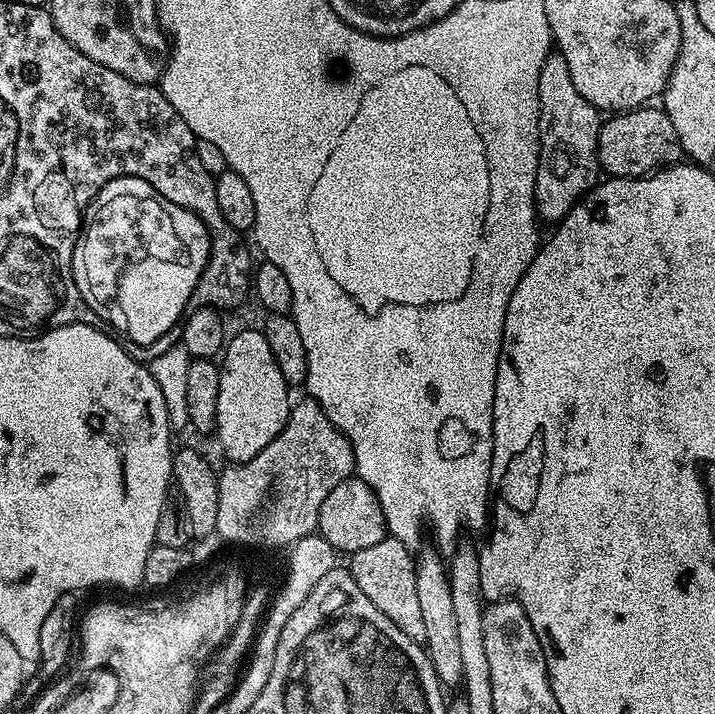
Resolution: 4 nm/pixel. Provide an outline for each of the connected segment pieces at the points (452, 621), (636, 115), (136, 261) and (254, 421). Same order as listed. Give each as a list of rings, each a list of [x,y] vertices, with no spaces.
[[[424,552],[416,556],[416,581],[418,582],[418,603],[420,603],[426,638],[423,647],[428,653],[434,666],[436,676],[441,685],[459,685],[464,679],[462,674],[462,657],[458,647],[458,629],[454,605],[450,598],[450,582],[446,569],[446,560],[439,556],[441,553]]]
[[[641,106],[627,112],[612,114],[600,125],[596,162],[599,171],[609,177],[650,176],[657,170],[681,163],[683,156],[684,151],[678,142],[678,133],[674,131],[674,122],[670,122],[663,107]]]
[[[119,176],[102,186],[82,217],[80,235],[72,251],[74,282],[90,310],[98,314],[109,329],[117,328],[112,330],[125,341],[133,340],[133,345],[152,346],[181,323],[204,273],[211,245],[206,226],[190,210],[162,198],[162,194],[142,178]]]
[[[259,327],[244,328],[225,343],[219,361],[218,406],[216,407],[215,439],[220,439],[225,461],[245,464],[254,454],[262,454],[286,426],[290,411],[290,386],[274,362],[270,342]]]

